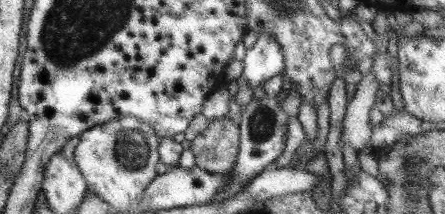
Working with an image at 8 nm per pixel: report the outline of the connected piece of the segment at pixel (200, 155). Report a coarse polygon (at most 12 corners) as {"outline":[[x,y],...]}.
{"outline":[[207,121],[190,142],[194,164],[229,173],[238,152],[238,125]]}

